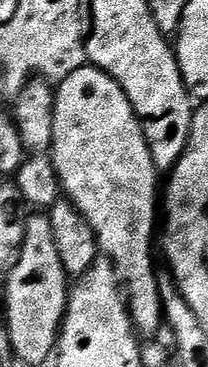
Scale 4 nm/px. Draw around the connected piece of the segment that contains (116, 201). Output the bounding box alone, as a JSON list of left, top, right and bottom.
[49,67,164,335]

